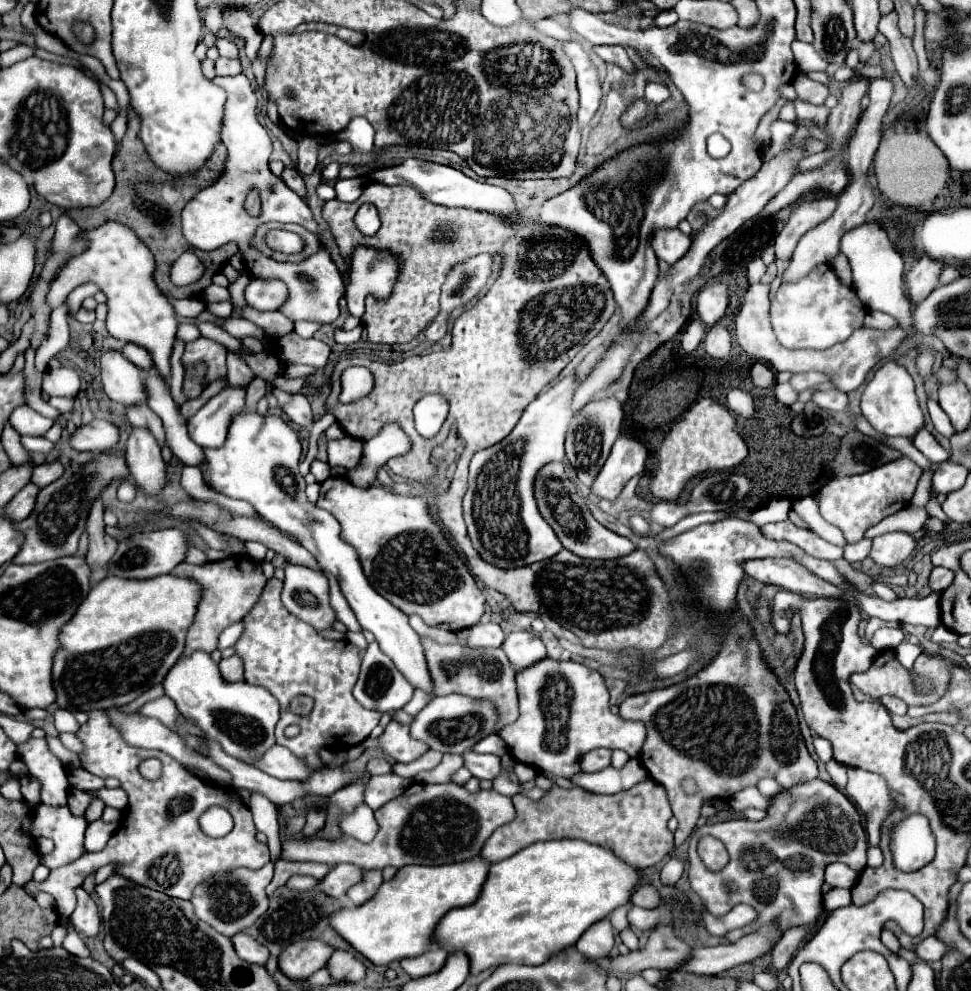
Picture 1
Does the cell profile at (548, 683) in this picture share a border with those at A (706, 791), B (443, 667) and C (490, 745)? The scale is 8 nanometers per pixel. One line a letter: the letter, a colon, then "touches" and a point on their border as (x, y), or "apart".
A: touches (643, 729)
B: touches (517, 702)
C: touches (504, 741)

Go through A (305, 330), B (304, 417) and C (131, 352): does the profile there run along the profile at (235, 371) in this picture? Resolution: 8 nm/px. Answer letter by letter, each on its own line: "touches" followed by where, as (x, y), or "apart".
A: apart
B: apart
C: apart

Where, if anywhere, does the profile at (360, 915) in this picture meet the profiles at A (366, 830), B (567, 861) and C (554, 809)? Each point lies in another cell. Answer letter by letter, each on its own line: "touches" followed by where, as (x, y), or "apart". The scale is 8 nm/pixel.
A: apart
B: touches (461, 906)
C: touches (486, 858)

